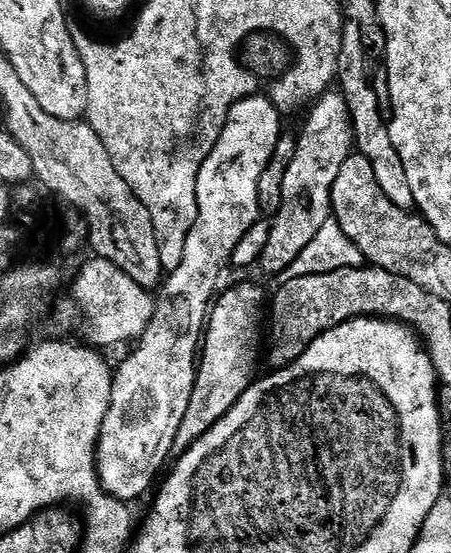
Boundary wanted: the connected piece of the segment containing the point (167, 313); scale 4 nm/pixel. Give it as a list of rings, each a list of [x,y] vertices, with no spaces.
[[[243,96],[227,109],[220,140],[216,140],[216,148],[212,148],[208,160],[204,160],[200,168],[196,184],[198,215],[182,242],[182,255],[179,256],[174,271],[165,275],[157,291],[152,324],[148,324],[142,337],[131,349],[135,350],[113,371],[112,400],[104,416],[102,434],[98,438],[98,478],[102,482],[102,489],[121,502],[133,503],[133,498],[149,492],[150,485],[152,490],[163,473],[162,465],[165,464],[166,457],[171,457],[174,451],[176,432],[180,432],[180,420],[184,420],[184,412],[188,412],[188,400],[192,400],[194,376],[210,307],[220,290],[218,277],[226,265],[231,265],[236,244],[240,244],[240,240],[244,240],[244,236],[248,236],[248,232],[260,221],[260,176],[264,173],[264,168],[268,168],[268,160],[276,144],[284,137],[282,122],[283,115],[278,113],[266,96]]]

